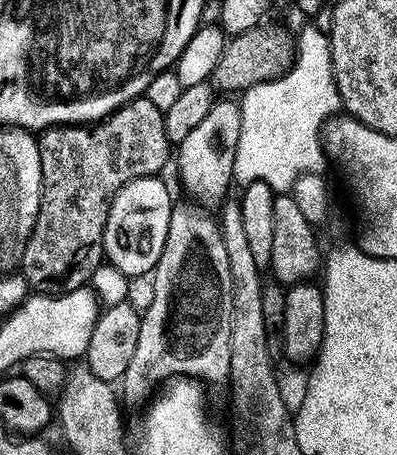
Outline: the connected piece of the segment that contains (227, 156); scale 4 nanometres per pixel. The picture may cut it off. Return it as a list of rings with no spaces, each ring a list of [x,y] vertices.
[[[217,99],[207,111],[207,115],[196,124],[195,129],[176,146],[175,165],[177,161],[177,173],[181,176],[181,185],[194,197],[192,200],[198,206],[217,207],[230,196],[229,185],[234,184],[233,168],[235,151],[239,147],[240,130],[240,104],[236,100]]]

